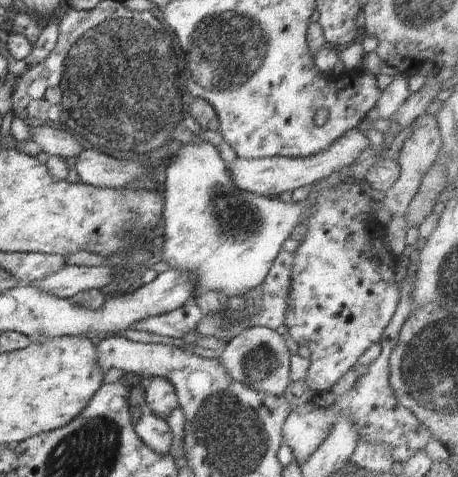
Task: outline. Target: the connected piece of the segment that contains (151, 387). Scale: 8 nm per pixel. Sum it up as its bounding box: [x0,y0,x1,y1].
[144,377,179,419]

